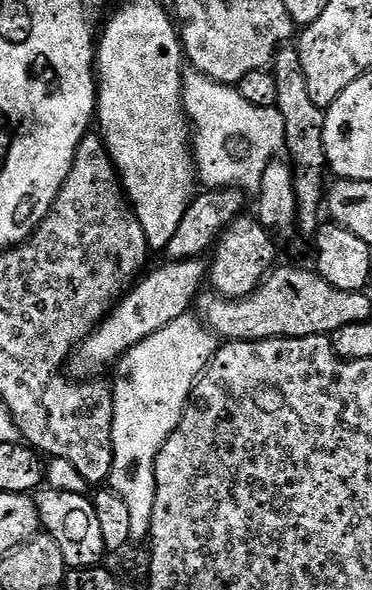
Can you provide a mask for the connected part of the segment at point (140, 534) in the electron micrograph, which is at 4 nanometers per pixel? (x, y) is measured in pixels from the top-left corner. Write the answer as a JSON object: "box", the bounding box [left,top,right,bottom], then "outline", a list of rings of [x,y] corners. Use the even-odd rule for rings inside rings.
{"box":[107,312,219,542],"outline":[[[192,312],[185,313],[175,323],[167,323],[155,335],[143,339],[135,347],[131,347],[116,362],[117,374],[111,380],[113,391],[113,462],[111,475],[107,482],[108,488],[113,489],[127,503],[131,511],[131,535],[133,541],[144,542],[149,536],[151,515],[155,507],[155,459],[163,447],[165,440],[173,434],[179,419],[185,410],[197,378],[205,372],[213,356],[217,354],[219,338],[201,322],[201,318]]]}

